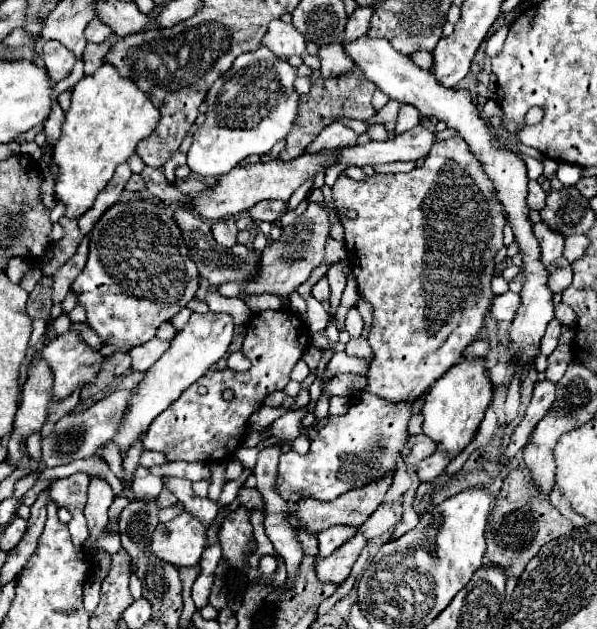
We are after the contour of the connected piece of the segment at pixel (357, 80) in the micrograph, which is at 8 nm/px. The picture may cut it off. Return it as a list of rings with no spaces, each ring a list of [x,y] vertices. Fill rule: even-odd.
[[[356,69],[356,73],[346,73],[334,79],[320,79],[318,83],[314,83],[310,93],[300,95],[300,113],[296,117],[296,125],[292,133],[286,137],[286,147],[282,149],[280,159],[288,161],[288,159],[300,157],[306,151],[306,147],[318,137],[318,133],[330,123],[334,123],[338,117],[370,119],[376,113],[370,103],[374,91],[376,91],[376,85],[372,85],[372,81],[368,81],[364,73],[360,73],[360,69]]]

